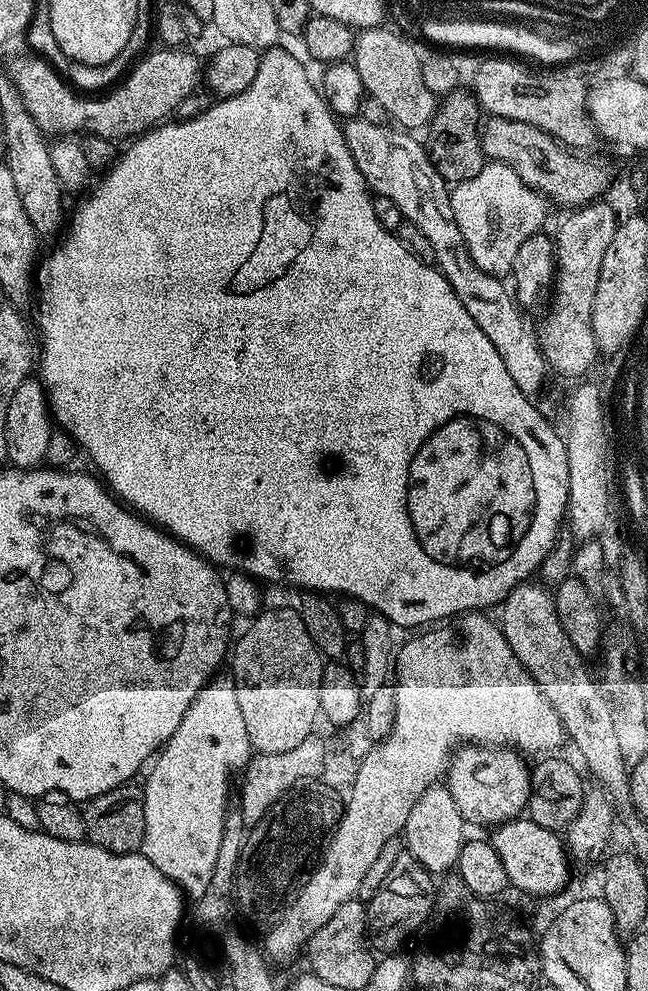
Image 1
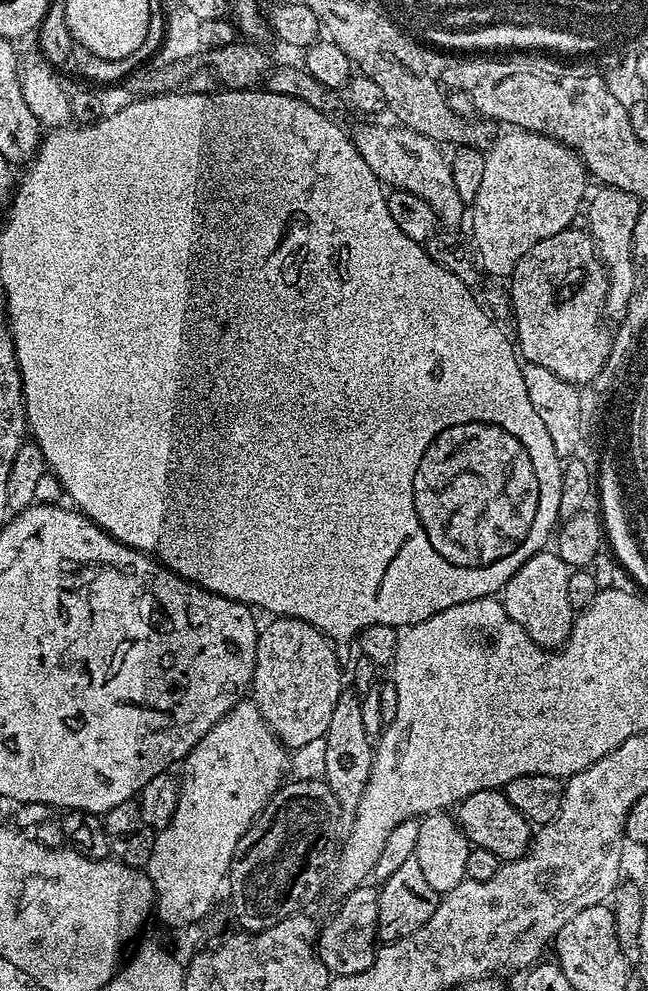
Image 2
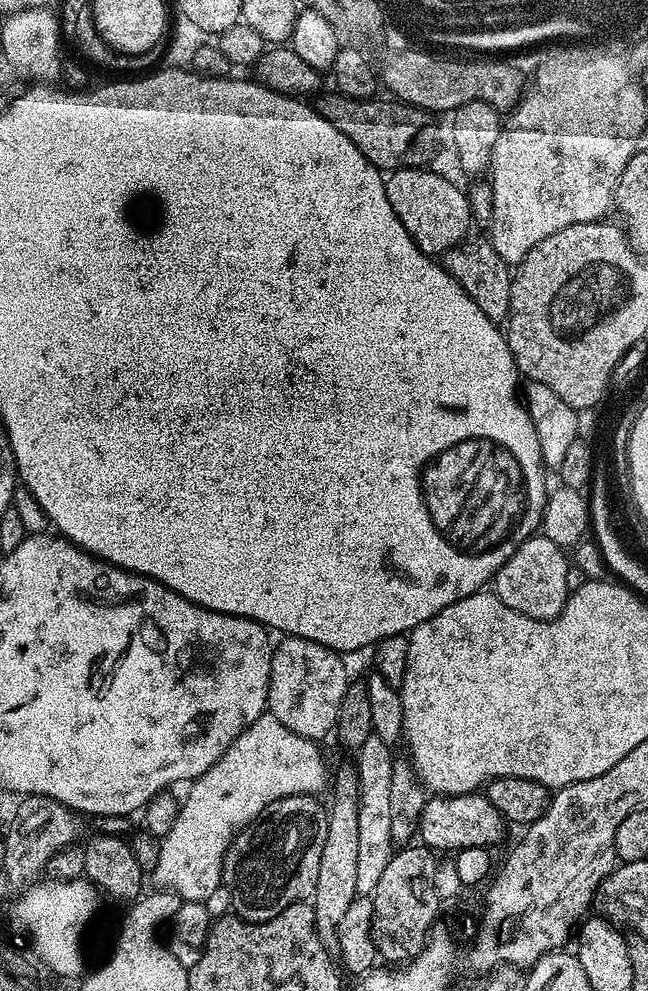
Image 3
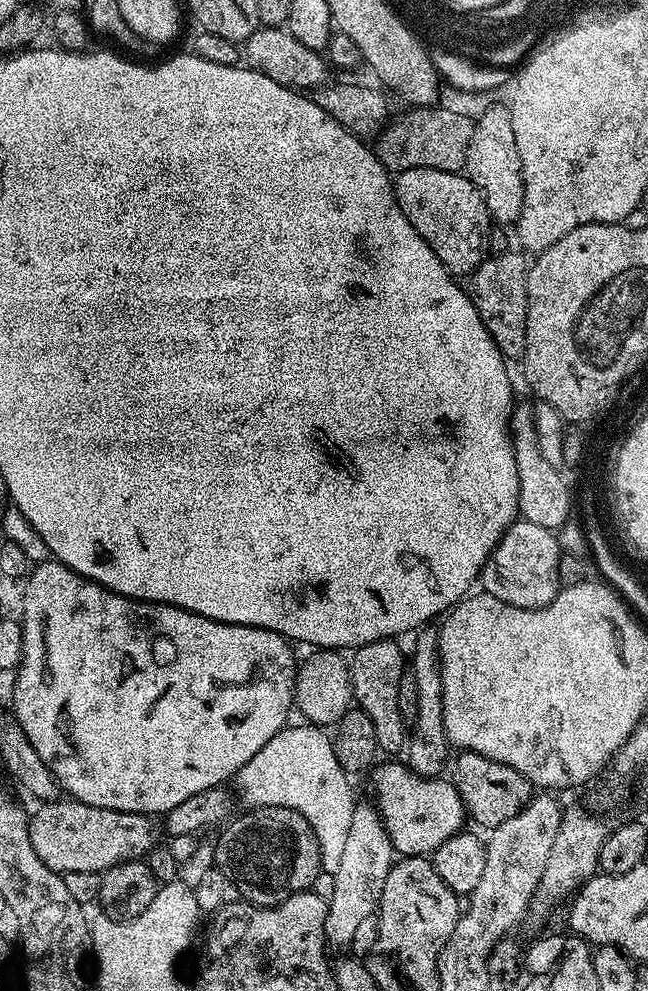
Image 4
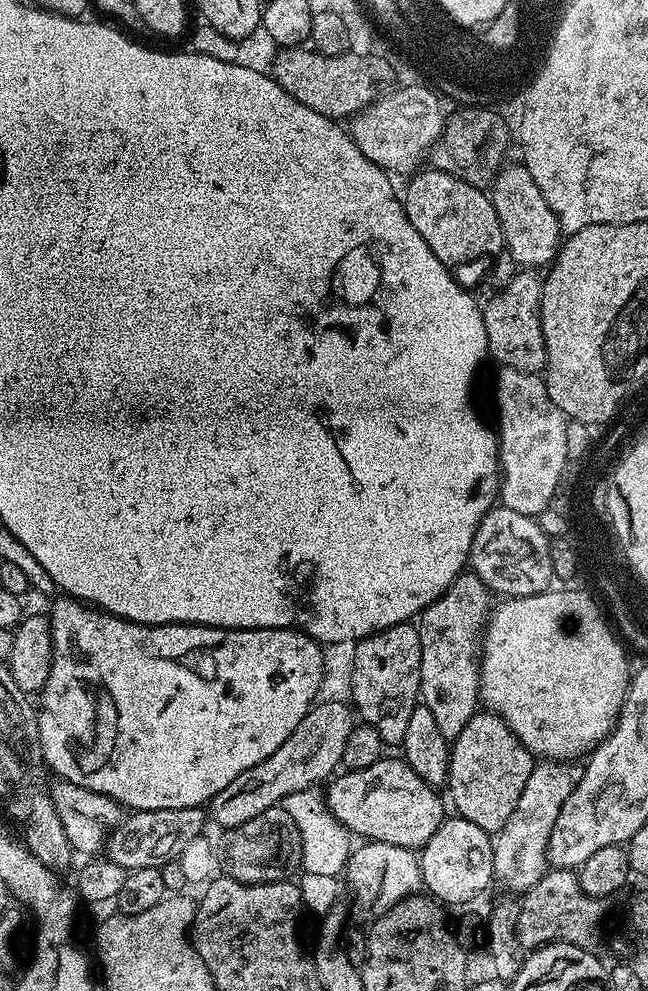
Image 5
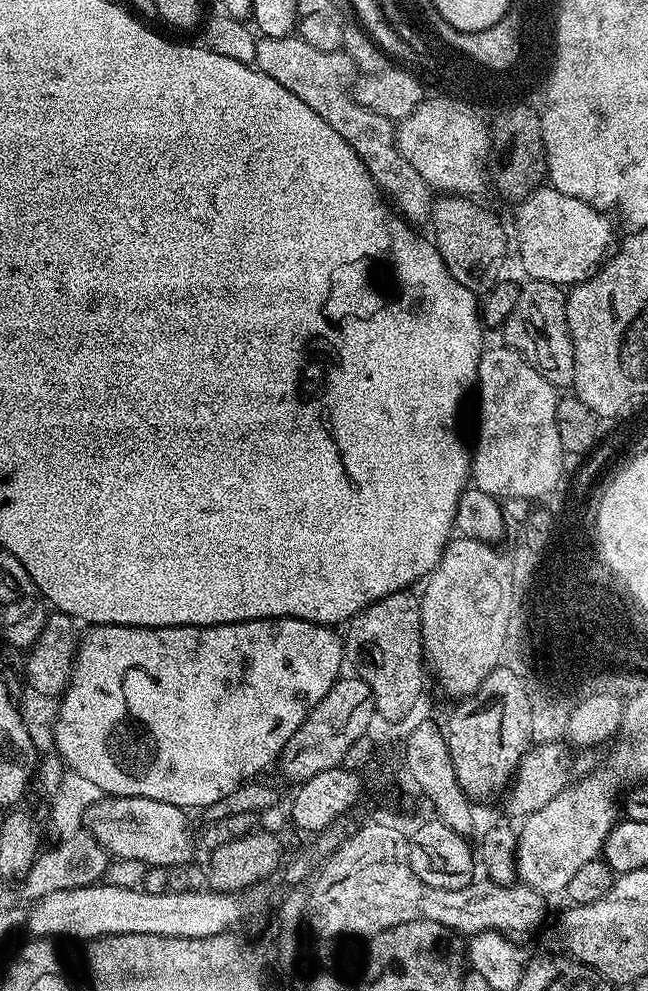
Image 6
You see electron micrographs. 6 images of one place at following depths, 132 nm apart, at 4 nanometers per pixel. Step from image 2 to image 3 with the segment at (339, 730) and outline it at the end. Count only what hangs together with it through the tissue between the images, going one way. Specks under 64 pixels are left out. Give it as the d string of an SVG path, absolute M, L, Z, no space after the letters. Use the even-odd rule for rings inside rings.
M353 767L335 771L332 780L334 798L329 807L328 830L326 846L322 848L321 865L318 870L316 893L311 896L310 903L314 910L314 930L318 934L318 942L326 946L326 950L334 958L339 957L338 925L350 910L350 902L358 895L357 857L359 849L358 808L359 808L359 780Z

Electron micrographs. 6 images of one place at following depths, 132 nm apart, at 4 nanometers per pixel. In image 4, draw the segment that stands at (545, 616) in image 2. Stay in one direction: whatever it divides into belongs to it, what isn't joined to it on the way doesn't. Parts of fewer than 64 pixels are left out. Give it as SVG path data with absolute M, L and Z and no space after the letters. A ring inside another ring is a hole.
M518 518L502 534L480 571L478 584L487 595L519 608L544 608L561 590L558 562L562 555L557 533Z

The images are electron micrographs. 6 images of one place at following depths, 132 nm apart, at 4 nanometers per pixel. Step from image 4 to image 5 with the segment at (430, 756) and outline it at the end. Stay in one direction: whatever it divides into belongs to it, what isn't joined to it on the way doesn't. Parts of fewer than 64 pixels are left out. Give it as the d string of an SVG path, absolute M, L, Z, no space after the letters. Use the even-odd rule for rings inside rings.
M465 570L442 595L420 613L418 627L422 642L420 700L434 714L442 738L454 741L466 722L478 711L480 698L480 646L484 625L494 604L493 593L475 572Z

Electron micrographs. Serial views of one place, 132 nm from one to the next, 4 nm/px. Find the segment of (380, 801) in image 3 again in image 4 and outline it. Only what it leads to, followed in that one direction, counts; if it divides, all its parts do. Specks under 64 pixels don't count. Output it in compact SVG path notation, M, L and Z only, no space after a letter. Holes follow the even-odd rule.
M357 803L354 810L353 821L350 822L349 837L345 843L345 852L338 870L331 877L332 896L327 897L328 913L324 927L324 939L329 945L340 948L348 944L356 936L356 931L363 926L364 920L371 921L377 915L382 898L382 890L386 886L386 877L396 858L396 851L390 842L388 831L380 820L380 814L371 804Z

